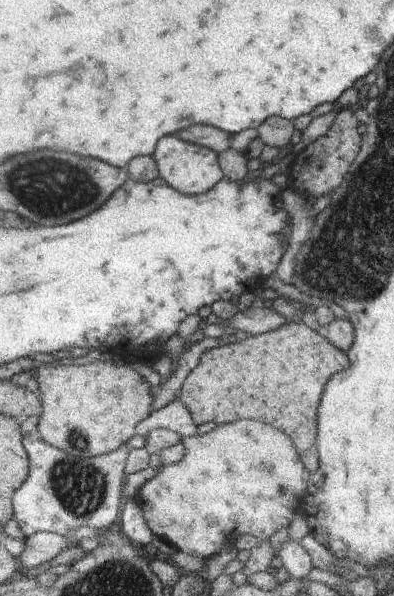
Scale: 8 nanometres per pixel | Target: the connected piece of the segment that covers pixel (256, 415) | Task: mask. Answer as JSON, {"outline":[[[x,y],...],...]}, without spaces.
{"outline":[[[300,321],[290,322],[269,334],[253,336],[237,344],[223,345],[205,352],[195,370],[185,379],[180,390],[180,400],[191,411],[198,427],[211,422],[223,426],[243,418],[253,418],[277,426],[279,430],[289,434],[289,438],[293,438],[293,444],[297,446],[297,450],[301,450],[305,468],[313,473],[321,466],[317,452],[317,412],[321,406],[325,384],[335,372],[343,372],[349,366],[351,364],[347,354],[339,350],[323,331],[315,331]]]}

